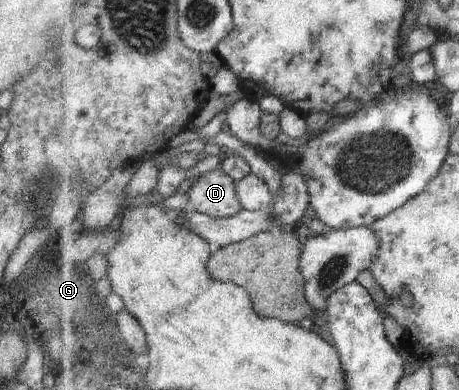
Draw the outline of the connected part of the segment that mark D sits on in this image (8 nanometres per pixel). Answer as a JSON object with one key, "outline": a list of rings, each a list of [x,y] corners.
{"outline":[[[222,169],[198,176],[188,187],[189,206],[213,217],[231,217],[244,206],[236,192],[236,182]]]}

